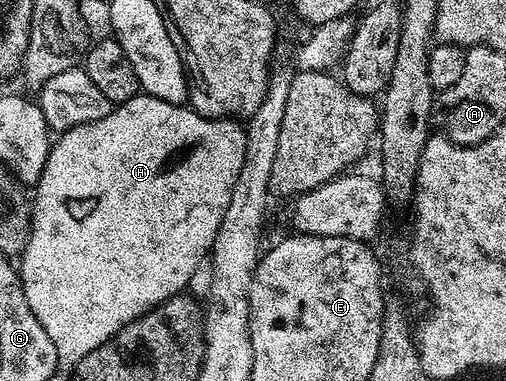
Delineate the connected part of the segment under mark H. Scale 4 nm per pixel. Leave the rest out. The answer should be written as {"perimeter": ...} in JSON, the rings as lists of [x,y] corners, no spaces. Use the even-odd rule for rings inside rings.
{"perimeter":[[[139,92],[131,100],[114,105],[113,110],[101,120],[88,122],[64,131],[61,138],[49,147],[47,164],[41,173],[41,179],[35,184],[37,195],[31,198],[31,221],[23,249],[19,255],[19,281],[25,300],[36,318],[41,319],[43,332],[51,336],[57,349],[58,359],[76,360],[87,356],[89,350],[99,348],[99,344],[109,341],[127,324],[142,318],[154,306],[182,293],[185,285],[193,278],[197,265],[206,261],[212,251],[223,216],[229,207],[233,186],[237,183],[239,172],[245,159],[246,127],[232,118],[205,118],[197,114],[188,105],[167,104],[155,96]]]}

